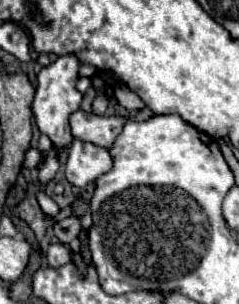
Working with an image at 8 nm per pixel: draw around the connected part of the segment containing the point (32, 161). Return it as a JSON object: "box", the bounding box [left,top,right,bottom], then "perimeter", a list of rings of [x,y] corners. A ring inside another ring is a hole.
{"box":[23,147,43,169],"perimeter":[[[31,147],[31,149],[25,153],[25,163],[23,163],[23,167],[35,169],[35,167],[41,165],[41,159],[43,159],[41,149],[39,149],[39,147]]]}

